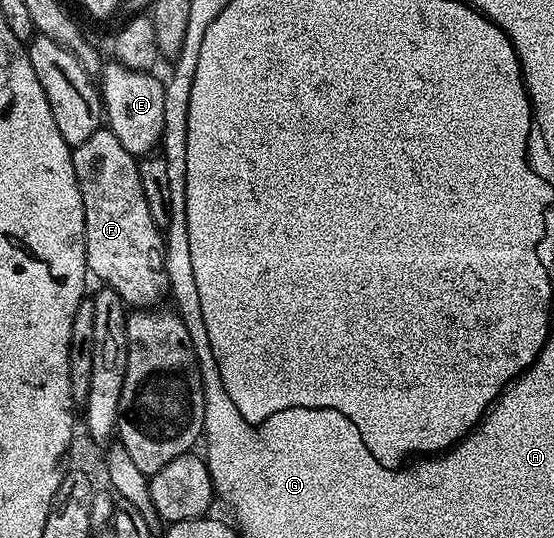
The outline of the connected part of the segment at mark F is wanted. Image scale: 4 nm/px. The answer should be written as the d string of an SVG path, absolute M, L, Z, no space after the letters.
M104 126L90 135L85 142L74 145L71 153L73 170L81 190L81 202L85 210L85 246L87 247L87 270L106 287L122 298L124 305L135 310L151 310L163 295L168 295L167 262L165 259L165 236L149 214L149 202L145 202L145 190L141 190L139 160L117 142L117 134Z

